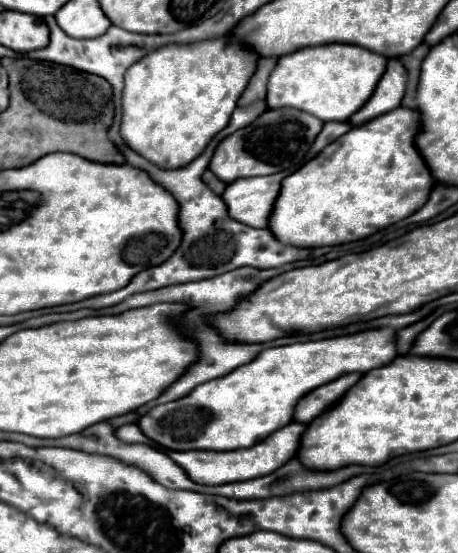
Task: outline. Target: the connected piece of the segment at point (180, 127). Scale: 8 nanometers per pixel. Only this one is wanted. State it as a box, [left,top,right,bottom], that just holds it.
[120,37,256,169]

